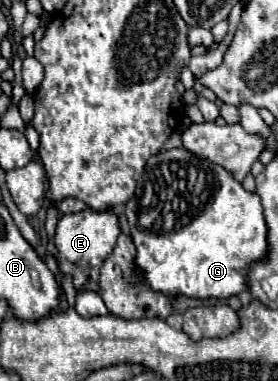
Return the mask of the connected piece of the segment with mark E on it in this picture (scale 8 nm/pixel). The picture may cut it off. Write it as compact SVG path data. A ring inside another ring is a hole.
M82 210L78 214L68 214L58 220L54 244L56 254L54 260L58 262L58 268L62 274L66 274L76 292L92 290L98 292L98 270L102 266L102 260L110 254L110 248L114 248L114 240L118 238L120 226L116 212L94 212L94 210Z

